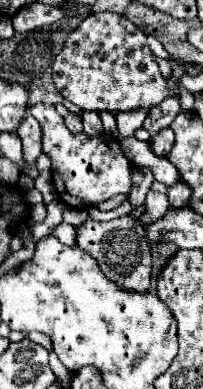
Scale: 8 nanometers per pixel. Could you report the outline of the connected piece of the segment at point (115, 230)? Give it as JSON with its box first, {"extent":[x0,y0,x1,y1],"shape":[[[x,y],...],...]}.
{"extent":[76,216,152,292],"shape":[[[124,216],[110,222],[96,222],[88,218],[76,228],[76,246],[86,250],[100,266],[104,276],[116,286],[134,292],[148,292],[152,276],[152,246],[148,244],[144,226],[136,226],[138,220]]]}

